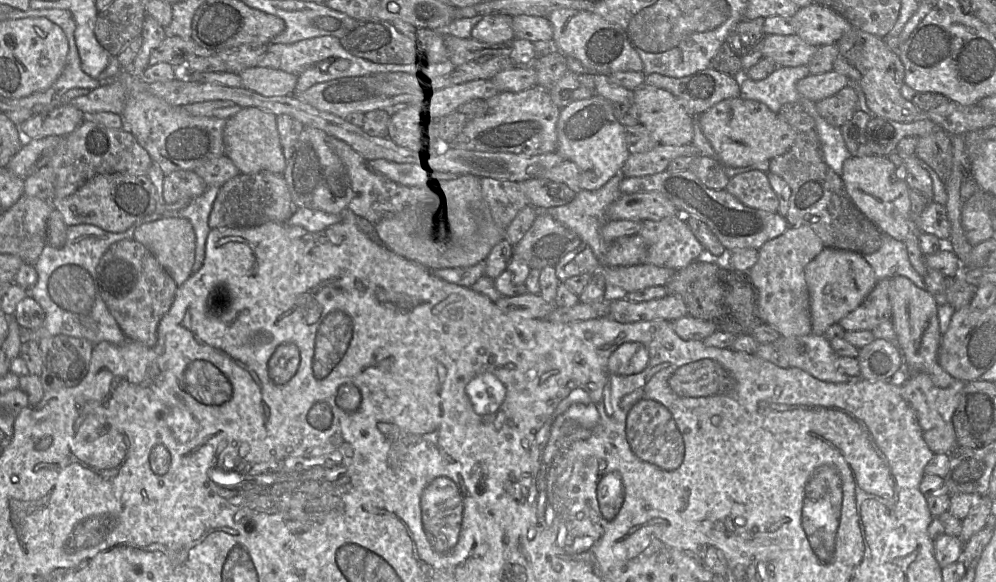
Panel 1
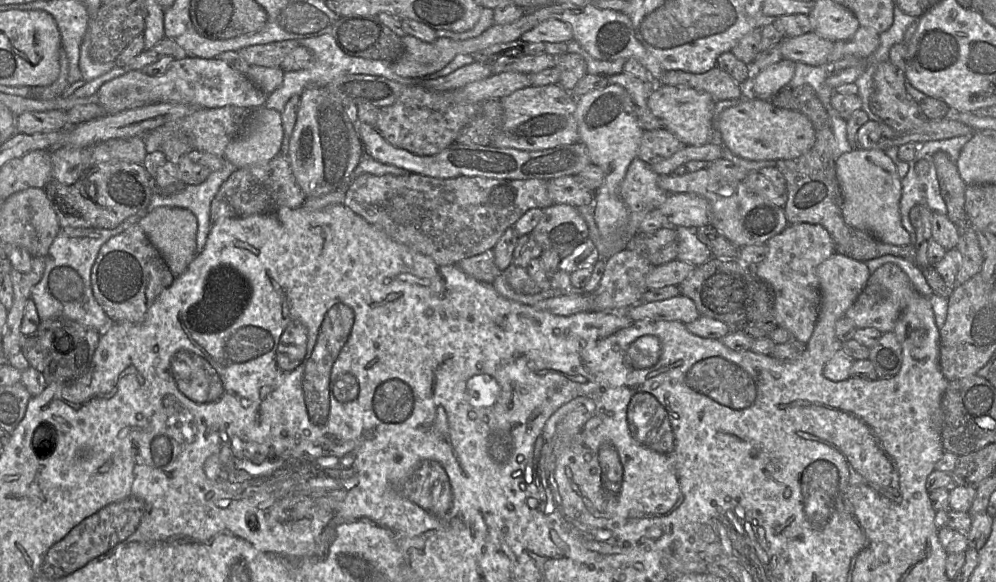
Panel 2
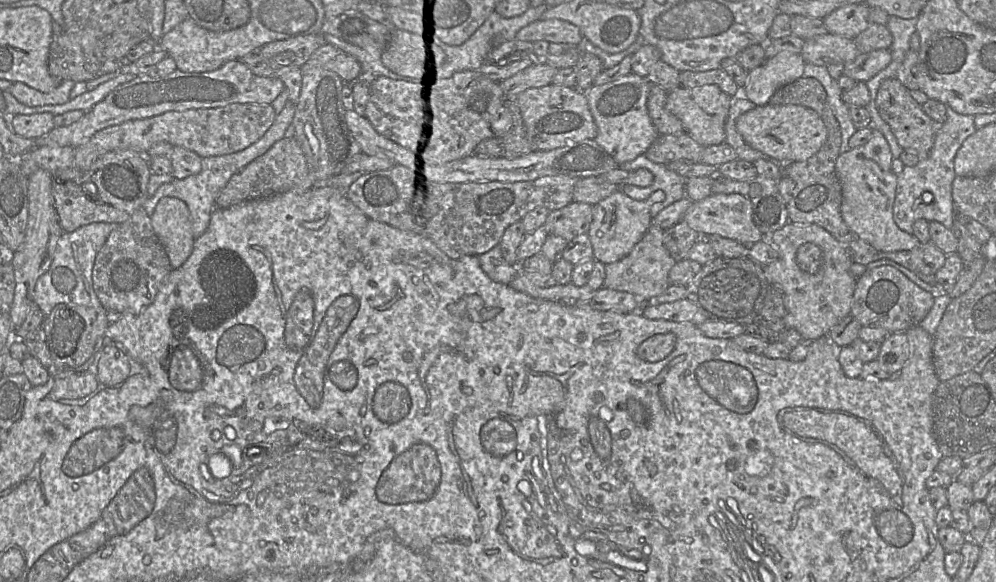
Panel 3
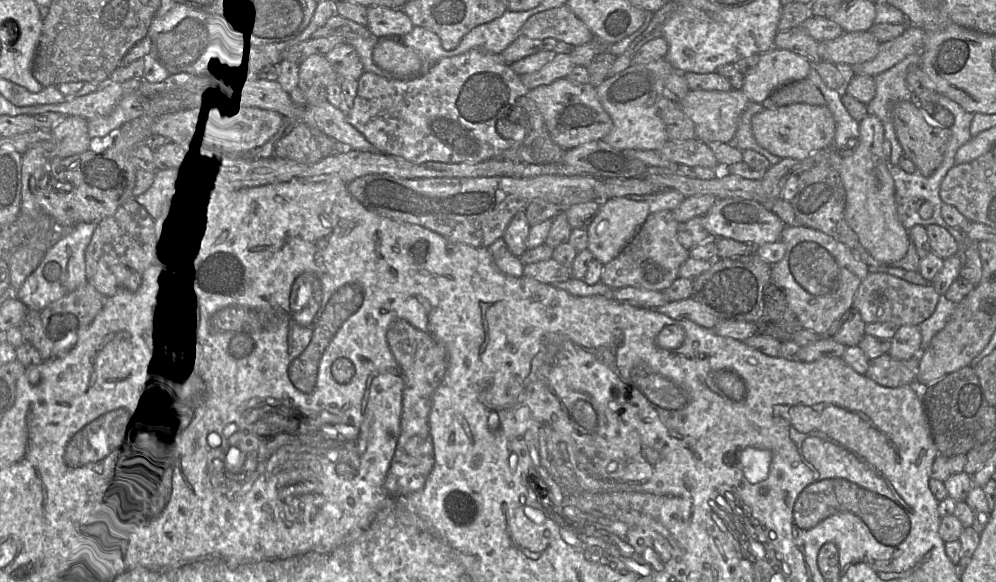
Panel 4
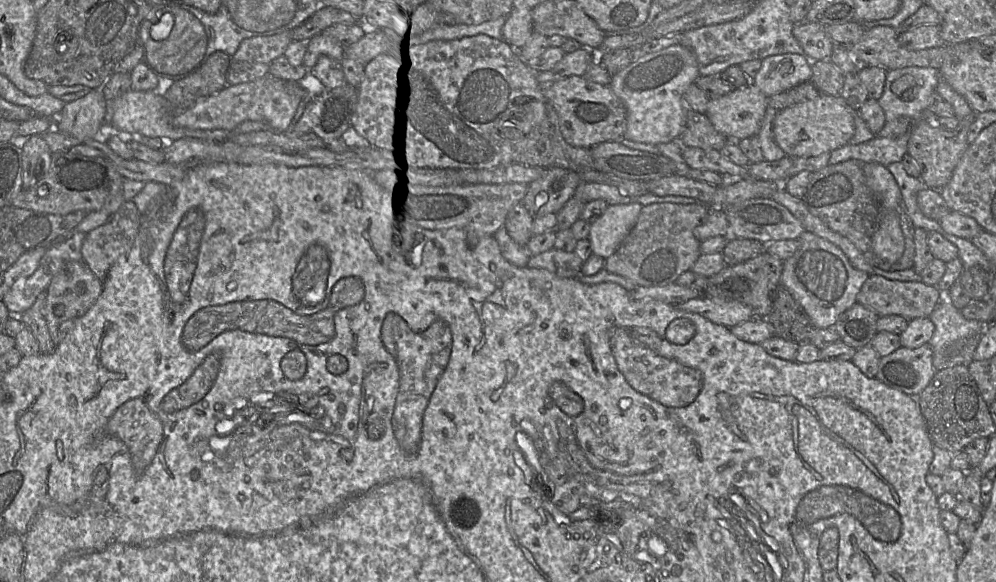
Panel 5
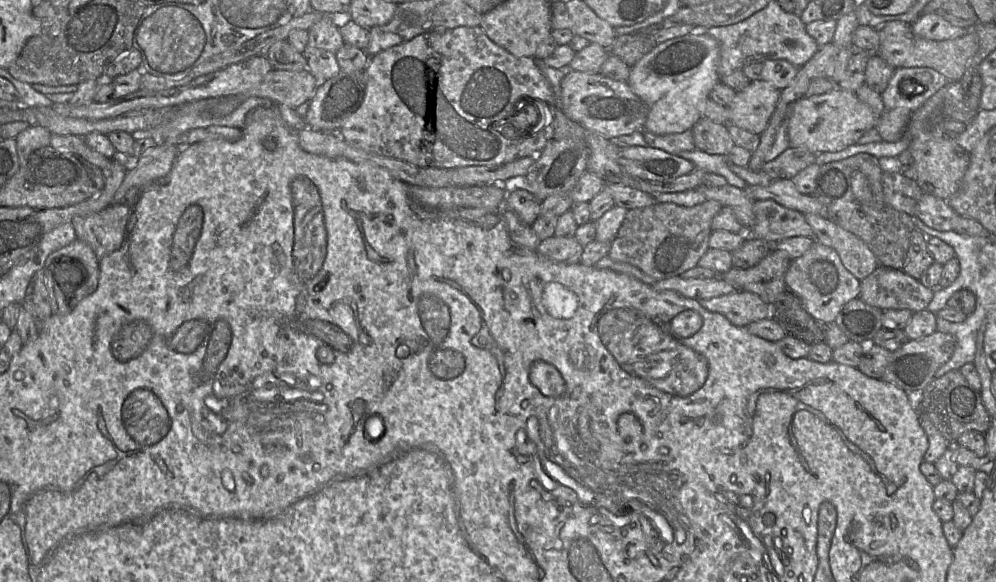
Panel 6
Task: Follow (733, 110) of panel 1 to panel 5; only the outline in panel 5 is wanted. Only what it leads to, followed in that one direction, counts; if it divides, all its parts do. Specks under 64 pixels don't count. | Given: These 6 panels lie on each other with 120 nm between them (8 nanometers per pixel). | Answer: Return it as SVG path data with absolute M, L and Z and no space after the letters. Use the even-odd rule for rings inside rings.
M821 94L778 111L772 127L774 141L791 157L812 157L832 152L848 144L853 137L855 111L842 96Z

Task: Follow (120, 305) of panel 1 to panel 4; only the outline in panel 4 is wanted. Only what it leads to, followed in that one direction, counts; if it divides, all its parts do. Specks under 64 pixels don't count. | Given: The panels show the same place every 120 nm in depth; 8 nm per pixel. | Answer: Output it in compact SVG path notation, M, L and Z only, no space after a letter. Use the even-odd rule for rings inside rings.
M134 198L122 204L116 213L97 223L85 251L86 278L104 297L114 296L120 289L137 291L148 271L161 257L153 219Z

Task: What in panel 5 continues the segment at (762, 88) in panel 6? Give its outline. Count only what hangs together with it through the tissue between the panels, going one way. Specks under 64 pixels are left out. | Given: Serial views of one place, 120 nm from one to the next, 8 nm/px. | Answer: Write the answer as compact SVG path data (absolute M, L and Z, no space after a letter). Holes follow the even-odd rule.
M752 83L710 99L706 116L729 141L755 136L764 119L768 97Z

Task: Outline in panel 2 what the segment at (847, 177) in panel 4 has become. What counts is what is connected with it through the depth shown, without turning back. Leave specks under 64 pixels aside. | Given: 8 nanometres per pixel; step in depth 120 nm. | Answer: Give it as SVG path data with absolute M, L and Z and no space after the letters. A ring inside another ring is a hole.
M854 148L835 161L836 175L843 195L843 219L859 230L868 231L880 241L907 246L911 239L901 223L902 184L895 163L882 150Z

